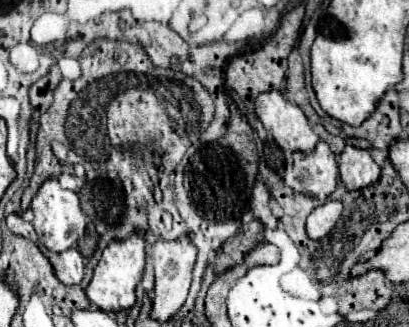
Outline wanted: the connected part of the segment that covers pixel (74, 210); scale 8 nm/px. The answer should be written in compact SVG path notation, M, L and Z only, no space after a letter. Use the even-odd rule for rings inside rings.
M47 179L37 195L31 201L33 209L33 229L37 233L37 239L49 249L49 251L65 251L69 247L75 247L77 241L85 235L85 225L87 217L83 215L79 207L79 197L77 193L63 189L57 179Z

